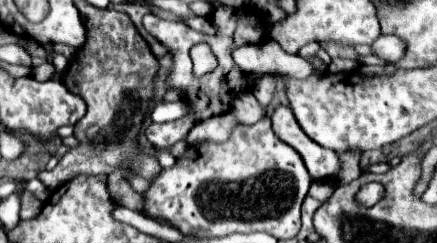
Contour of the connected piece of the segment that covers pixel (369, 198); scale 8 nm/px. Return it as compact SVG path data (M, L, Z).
M366 184L360 194L358 194L358 200L360 204L364 206L370 206L370 204L376 204L380 200L380 196L384 196L384 188L380 184Z

